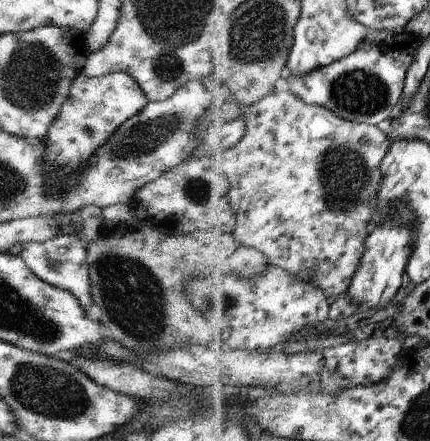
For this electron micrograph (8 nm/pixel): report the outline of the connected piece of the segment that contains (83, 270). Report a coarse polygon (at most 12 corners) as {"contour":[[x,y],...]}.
{"contour":[[80,235],[22,244],[38,278],[71,292],[86,312],[94,304]]}

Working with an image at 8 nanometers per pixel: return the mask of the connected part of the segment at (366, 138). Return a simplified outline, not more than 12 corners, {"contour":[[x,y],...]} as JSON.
{"contour":[[276,89],[222,156],[241,243],[348,294],[393,147]]}

